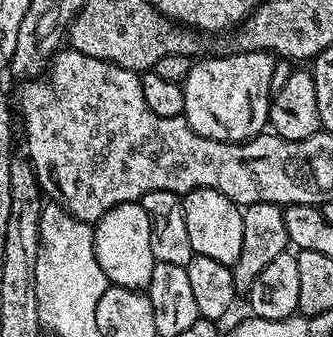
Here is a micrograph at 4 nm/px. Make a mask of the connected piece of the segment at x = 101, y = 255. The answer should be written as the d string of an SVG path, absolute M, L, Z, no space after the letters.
M135 200L119 202L102 214L94 223L92 243L97 262L112 285L140 292L150 287L157 252L152 237L151 221L142 203Z

